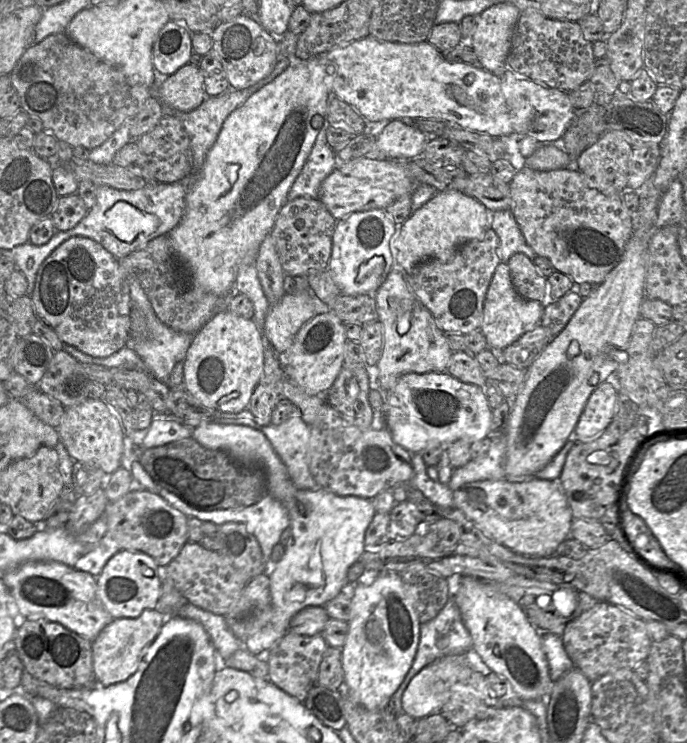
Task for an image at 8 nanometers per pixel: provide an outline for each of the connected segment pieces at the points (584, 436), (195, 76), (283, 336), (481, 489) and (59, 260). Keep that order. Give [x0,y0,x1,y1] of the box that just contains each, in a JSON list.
[[574,382,618,441],[154,67,207,112],[263,291,317,355],[453,476,574,557],[31,237,131,357]]

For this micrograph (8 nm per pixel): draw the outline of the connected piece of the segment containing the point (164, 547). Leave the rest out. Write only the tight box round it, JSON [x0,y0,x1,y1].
[103,489,188,566]

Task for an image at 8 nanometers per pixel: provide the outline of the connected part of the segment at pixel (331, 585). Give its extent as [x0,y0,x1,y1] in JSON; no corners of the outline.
[192,422,376,655]

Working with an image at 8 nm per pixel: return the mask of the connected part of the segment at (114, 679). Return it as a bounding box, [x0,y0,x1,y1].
[92,609,166,686]

